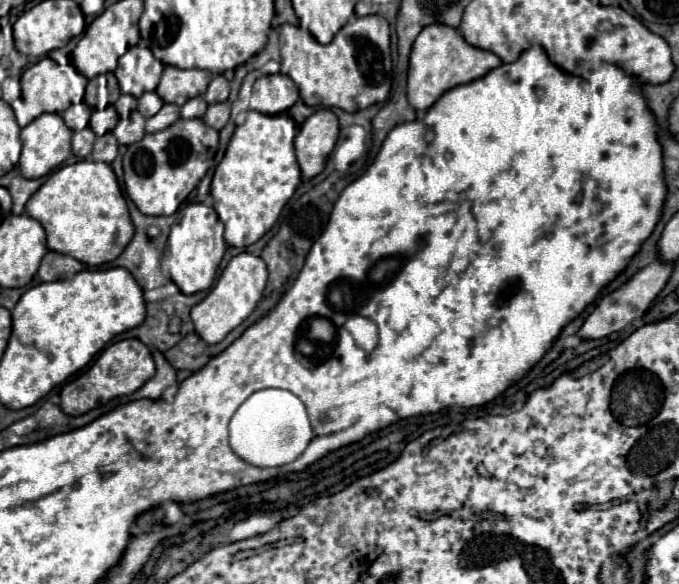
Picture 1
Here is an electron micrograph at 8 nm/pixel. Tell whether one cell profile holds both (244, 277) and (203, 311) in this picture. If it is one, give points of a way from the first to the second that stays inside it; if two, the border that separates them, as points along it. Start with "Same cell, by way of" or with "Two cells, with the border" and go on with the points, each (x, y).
Same cell, by way of (223, 295)

